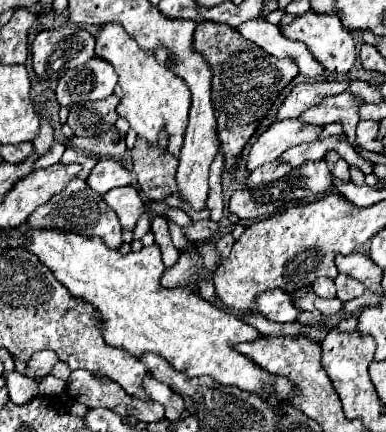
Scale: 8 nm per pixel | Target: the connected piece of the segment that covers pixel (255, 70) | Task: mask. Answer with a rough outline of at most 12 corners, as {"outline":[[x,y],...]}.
{"outline":[[198,23],[226,169],[298,75],[226,23]]}

